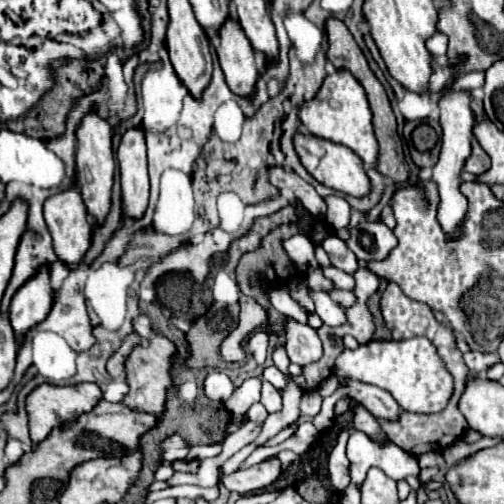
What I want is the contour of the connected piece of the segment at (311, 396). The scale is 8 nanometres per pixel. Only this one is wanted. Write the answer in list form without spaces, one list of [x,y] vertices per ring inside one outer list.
[[[316,390],[305,392],[300,403],[300,416],[315,417],[321,410],[322,400]]]

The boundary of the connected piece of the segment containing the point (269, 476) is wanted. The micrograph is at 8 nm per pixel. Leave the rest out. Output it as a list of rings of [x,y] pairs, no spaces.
[[[275,457],[271,463],[257,463],[247,471],[235,471],[231,475],[223,475],[221,483],[229,491],[253,493],[269,487],[277,477],[279,477],[279,459]]]

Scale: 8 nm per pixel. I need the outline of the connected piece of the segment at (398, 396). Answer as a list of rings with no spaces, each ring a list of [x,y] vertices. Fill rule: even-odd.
[[[423,337],[403,341],[369,341],[355,351],[345,349],[335,361],[335,375],[381,387],[411,413],[439,413],[453,395],[453,377],[439,359],[437,349]]]

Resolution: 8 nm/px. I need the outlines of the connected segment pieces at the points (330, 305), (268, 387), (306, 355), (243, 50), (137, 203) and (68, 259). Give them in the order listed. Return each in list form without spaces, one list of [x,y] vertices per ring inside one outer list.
[[[309,289],[309,293],[311,293],[313,301],[315,301],[315,311],[317,311],[317,315],[321,317],[321,321],[323,321],[325,325],[329,325],[329,327],[339,327],[339,325],[343,325],[343,323],[347,321],[345,311],[343,311],[337,303],[333,303],[327,293],[311,291],[311,289]]]
[[[263,381],[263,389],[261,389],[261,403],[265,405],[265,409],[269,413],[277,413],[281,411],[283,407],[283,401],[281,401],[281,393],[267,381]]]
[[[295,319],[287,321],[287,355],[291,363],[311,365],[321,359],[323,343],[315,329],[301,325]]]
[[[235,19],[225,21],[225,29],[221,29],[219,43],[221,45],[217,47],[217,57],[229,89],[239,97],[251,99],[255,95],[259,69],[255,51]]]
[[[129,129],[117,149],[121,171],[123,211],[129,219],[141,219],[149,201],[149,175],[145,155],[145,135],[141,129]]]
[[[77,187],[53,195],[45,201],[45,221],[53,237],[53,251],[61,263],[77,265],[91,245],[93,227],[85,217]]]

